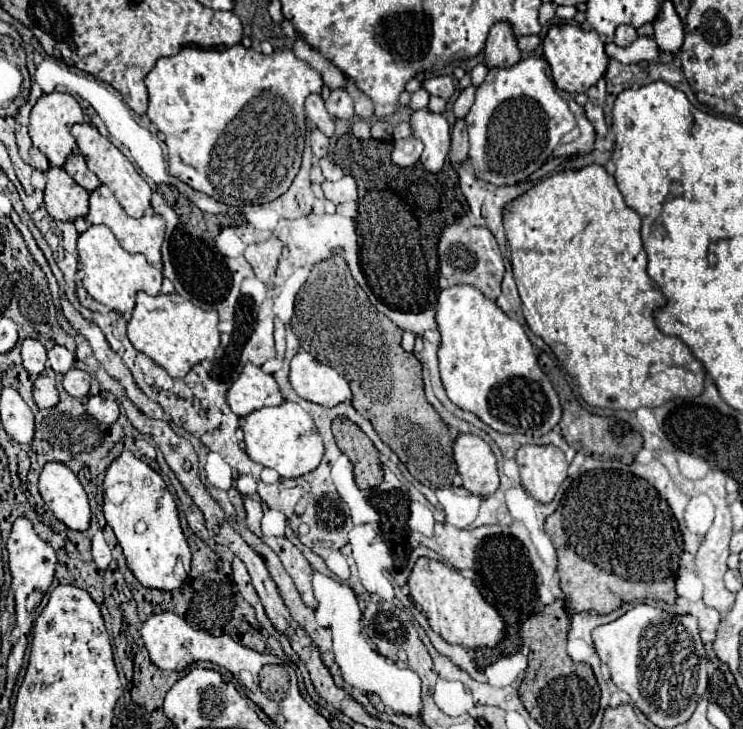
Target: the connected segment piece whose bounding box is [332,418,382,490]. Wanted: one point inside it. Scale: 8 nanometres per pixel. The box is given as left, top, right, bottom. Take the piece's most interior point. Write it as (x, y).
(351, 440)

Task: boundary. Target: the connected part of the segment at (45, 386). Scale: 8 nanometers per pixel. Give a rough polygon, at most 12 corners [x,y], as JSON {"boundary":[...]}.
{"boundary":[[40,374],[34,380],[38,408],[58,404],[54,378]]}

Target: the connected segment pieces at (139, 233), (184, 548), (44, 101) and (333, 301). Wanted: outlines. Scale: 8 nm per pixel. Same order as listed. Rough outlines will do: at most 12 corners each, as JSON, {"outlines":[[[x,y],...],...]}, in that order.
{"outlines":[[[106,186],[90,194],[90,224],[108,226],[126,252],[162,268],[166,224],[134,220]],[[124,450],[104,516],[146,588],[176,590],[190,548],[162,476]],[[44,94],[32,108],[34,146],[62,168],[84,122],[72,94]],[[342,256],[296,298],[302,350],[352,384],[408,472],[456,476],[422,364]]]}

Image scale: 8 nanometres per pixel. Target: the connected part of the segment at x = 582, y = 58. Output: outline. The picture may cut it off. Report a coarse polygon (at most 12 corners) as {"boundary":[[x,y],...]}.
{"boundary":[[554,24],[544,56],[568,94],[588,92],[608,68],[598,34]]}

